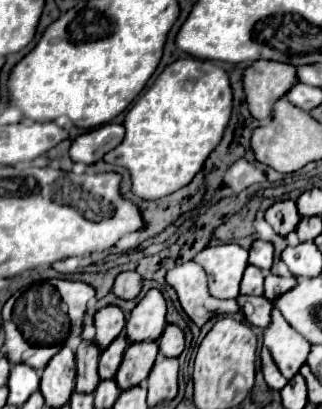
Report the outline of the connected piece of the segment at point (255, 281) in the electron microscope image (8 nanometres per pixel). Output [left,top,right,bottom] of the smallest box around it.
[241,265,265,295]

